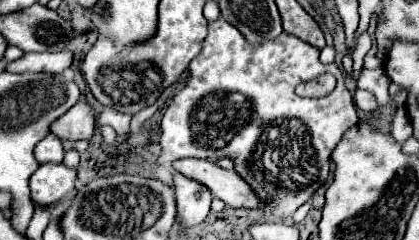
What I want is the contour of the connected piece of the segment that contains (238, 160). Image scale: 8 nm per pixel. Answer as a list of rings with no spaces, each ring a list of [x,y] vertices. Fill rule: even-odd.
[[[217,19],[217,21],[211,21],[209,23],[209,35],[205,39],[205,47],[203,51],[199,53],[199,57],[195,57],[191,63],[189,63],[189,81],[187,85],[173,97],[173,101],[169,103],[167,111],[163,113],[163,121],[161,121],[161,155],[157,159],[157,163],[161,165],[171,165],[173,161],[177,159],[183,159],[183,157],[197,157],[197,159],[207,159],[207,161],[217,161],[221,157],[231,157],[235,161],[235,169],[237,173],[249,181],[251,189],[255,189],[257,197],[261,197],[261,201],[265,201],[265,209],[271,209],[277,217],[291,217],[295,213],[297,207],[301,207],[329,177],[329,165],[331,165],[331,153],[335,149],[335,145],[341,141],[343,133],[353,127],[357,123],[357,111],[355,111],[355,105],[353,105],[353,97],[351,93],[347,91],[345,87],[345,77],[343,77],[343,71],[331,63],[331,65],[323,65],[319,61],[319,49],[301,41],[299,37],[295,35],[289,35],[289,33],[281,33],[279,37],[271,39],[271,41],[265,41],[265,43],[249,43],[231,23],[227,23],[225,19]],[[319,73],[333,73],[335,79],[337,79],[337,87],[333,89],[333,93],[321,97],[321,99],[303,99],[295,93],[295,85],[301,83],[301,81],[307,81],[307,79],[313,79],[317,77]]]

